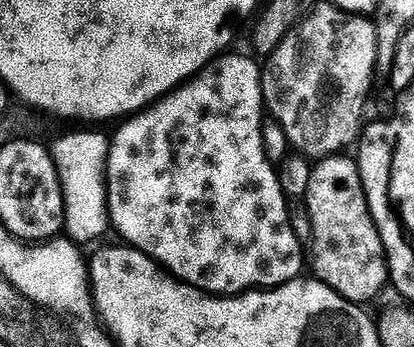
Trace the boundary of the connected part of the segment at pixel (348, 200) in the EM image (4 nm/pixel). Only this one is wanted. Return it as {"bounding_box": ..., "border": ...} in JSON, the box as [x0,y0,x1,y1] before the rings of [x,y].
{"bounding_box":[302,156,390,304],"border":[[[329,156],[321,158],[311,167],[311,174],[309,176],[309,188],[305,192],[302,202],[303,205],[308,205],[308,226],[312,229],[312,250],[310,246],[310,270],[314,273],[315,281],[324,282],[331,290],[338,292],[338,296],[342,296],[348,302],[355,302],[357,304],[369,304],[384,290],[384,285],[389,285],[390,279],[388,276],[388,257],[384,251],[384,245],[382,244],[382,236],[378,232],[376,227],[376,221],[372,219],[372,213],[370,212],[370,204],[368,203],[368,197],[364,191],[364,185],[362,184],[362,176],[360,175],[360,163],[355,157],[346,158],[347,156]]]}

